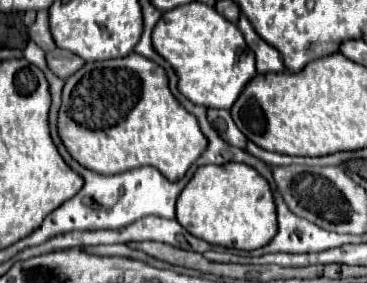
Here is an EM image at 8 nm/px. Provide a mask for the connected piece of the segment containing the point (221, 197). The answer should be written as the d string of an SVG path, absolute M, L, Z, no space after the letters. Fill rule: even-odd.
M228 162L226 166L200 166L178 196L176 220L194 236L224 248L256 250L278 232L272 190L252 166Z

